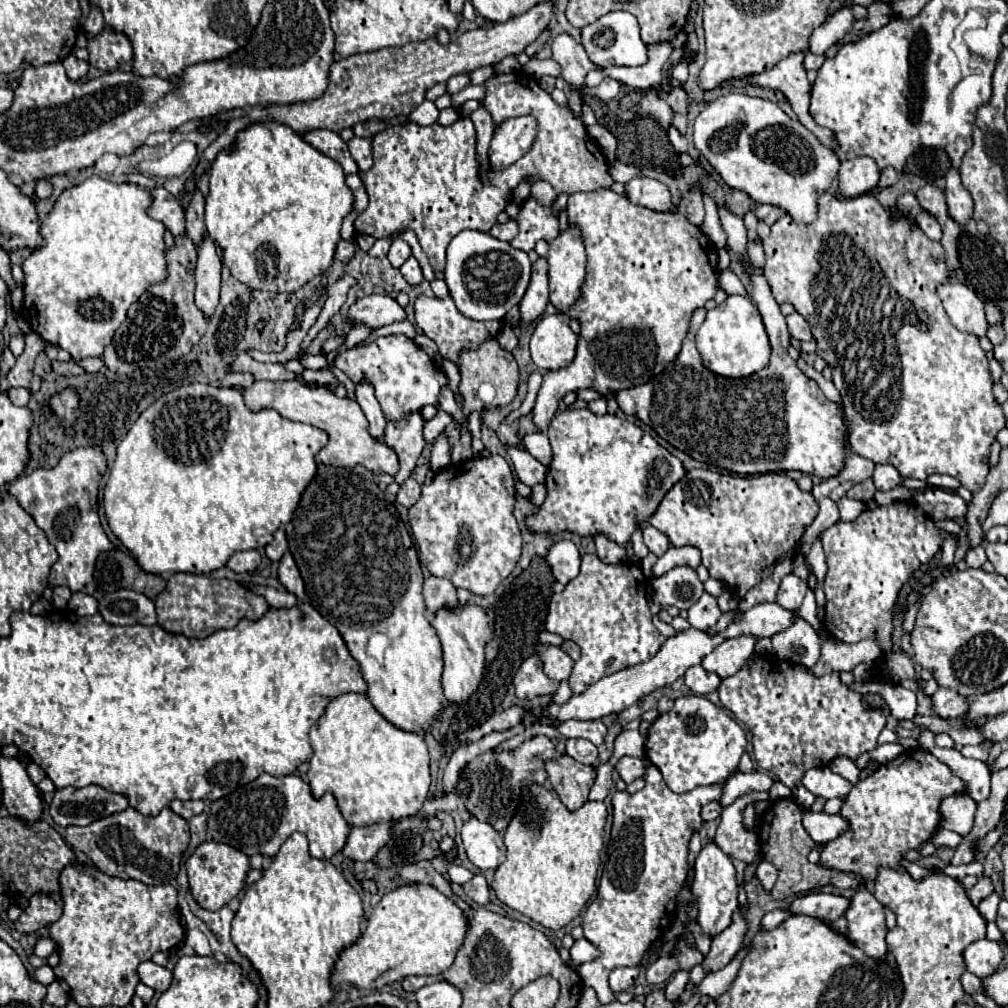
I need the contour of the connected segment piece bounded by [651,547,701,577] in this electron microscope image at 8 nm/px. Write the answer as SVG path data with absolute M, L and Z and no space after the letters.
M669 547L669 551L663 557L659 557L659 561L653 565L651 573L653 573L653 577L659 577L679 565L697 569L699 563L701 563L701 555L695 547Z

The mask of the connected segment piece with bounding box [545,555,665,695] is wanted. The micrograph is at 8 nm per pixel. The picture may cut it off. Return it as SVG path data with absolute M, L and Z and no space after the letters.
M583 555L581 573L569 581L561 593L551 597L545 629L567 641L575 641L581 649L581 659L569 677L569 687L575 695L583 693L583 687L611 675L611 671L643 663L659 651L665 637L653 625L647 587L649 579L635 563L607 565L601 563L597 555Z

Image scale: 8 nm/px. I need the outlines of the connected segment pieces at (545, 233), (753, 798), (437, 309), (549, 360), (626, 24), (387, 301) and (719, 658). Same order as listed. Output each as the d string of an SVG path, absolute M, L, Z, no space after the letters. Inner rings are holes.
M531 197L521 205L517 223L519 223L519 233L511 241L511 245L525 253L531 251L537 241L541 239L551 241L559 235L559 221L551 217L551 209L539 207Z
M749 791L735 799L733 805L723 809L721 813L721 825L715 833L717 845L735 859L741 859L745 863L759 863L759 839L753 831L747 831L741 823L743 811L747 805L757 801L769 801L767 791Z
M419 297L415 301L415 313L417 313L417 327L437 343L439 353L451 361L457 363L459 359L459 351L463 347L477 347L479 343L493 339L501 327L501 321L473 321L467 319L459 313L459 309L455 307L455 301L451 297L439 299L439 297Z
M565 313L543 315L537 321L531 337L531 357L539 369L557 371L575 359L577 335L569 329L569 321Z
M613 11L581 29L581 43L589 59L601 67L639 67L647 63L647 45L641 41L639 21L625 11Z
M381 293L381 295L369 295L363 299L357 299L351 305L347 319L353 321L355 325L365 323L365 325L377 329L383 325L405 321L407 313L391 295Z
M739 635L735 639L725 639L719 647L715 647L709 655L703 657L701 665L705 671L715 673L721 679L731 677L747 663L747 659L755 649L755 643L757 637L753 635Z

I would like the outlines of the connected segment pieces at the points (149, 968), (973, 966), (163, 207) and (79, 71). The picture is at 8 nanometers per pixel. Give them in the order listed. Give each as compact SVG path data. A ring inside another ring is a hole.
M145 961L139 965L139 979L143 985L163 993L167 991L167 987L171 985L171 971L167 971L165 967L153 963L153 961Z
M981 939L981 941L971 943L965 949L963 959L965 959L967 971L971 971L973 975L983 979L983 977L987 977L987 975L997 971L999 963L1003 959L1003 951L1001 951L999 943L989 941L989 939Z
M163 187L151 189L151 195L153 195L153 205L149 207L149 215L153 219L161 221L173 233L173 237L187 235L187 229L185 229L185 211L181 207L179 197L171 195Z
M75 55L65 57L65 59L63 59L63 67L65 67L67 77L69 77L71 81L83 79L83 77L87 75L87 71L89 71L89 63L87 63L87 61L83 61L83 59L77 59Z

